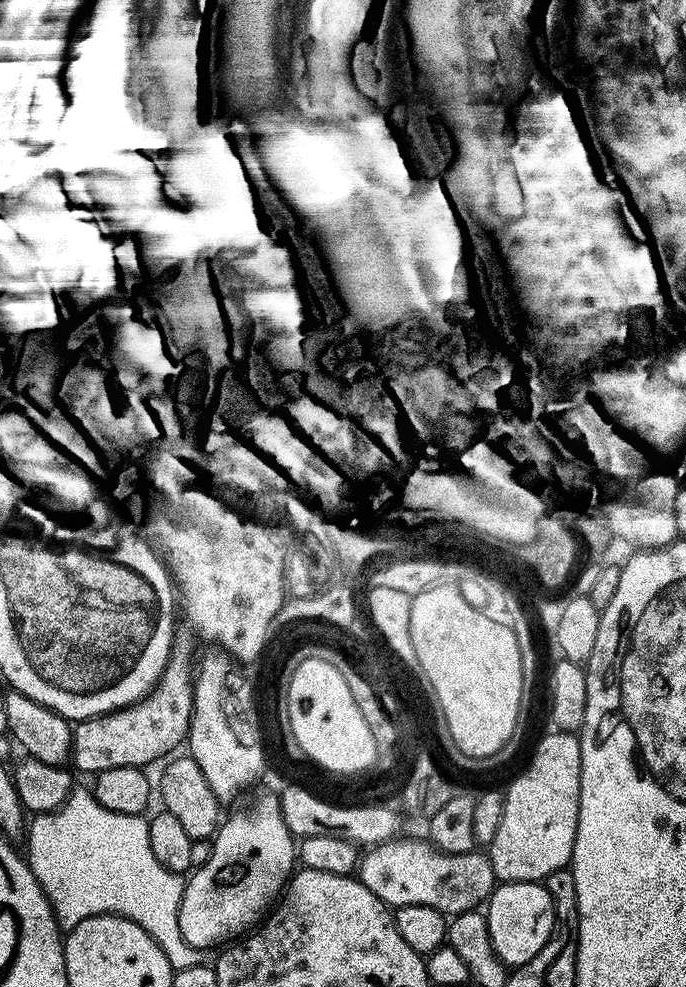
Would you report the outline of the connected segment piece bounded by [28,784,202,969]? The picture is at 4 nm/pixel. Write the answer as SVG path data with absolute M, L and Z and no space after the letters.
M76 784L65 791L54 803L28 816L28 825L34 838L34 875L42 886L61 933L67 934L74 930L86 918L96 912L105 912L108 908L122 908L133 912L147 922L146 934L158 942L158 946L172 963L173 969L189 968L201 963L201 949L190 946L186 938L182 938L182 902L186 887L185 873L166 870L154 850L150 846L148 829L145 821L131 816L115 816L96 803L93 793L82 785Z

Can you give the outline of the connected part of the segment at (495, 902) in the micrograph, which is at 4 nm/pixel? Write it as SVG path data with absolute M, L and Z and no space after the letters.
M547 883L503 885L491 897L487 908L490 942L500 961L512 970L530 962L530 958L534 958L534 954L538 954L538 950L546 946L550 937L559 933L562 928L560 915L557 912L556 896Z

